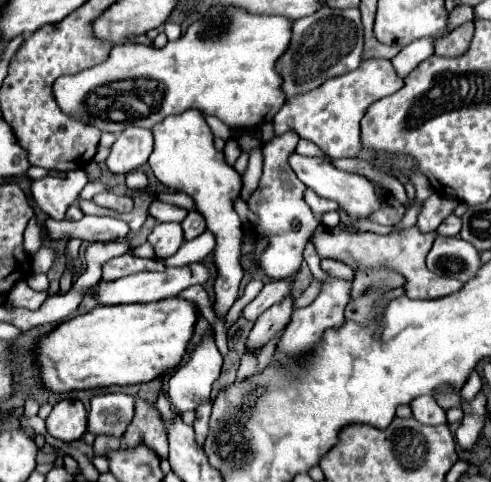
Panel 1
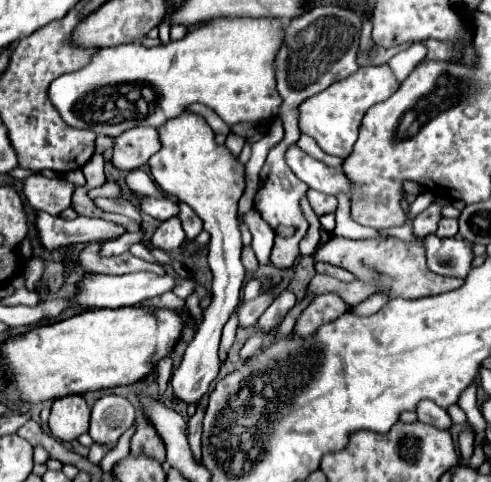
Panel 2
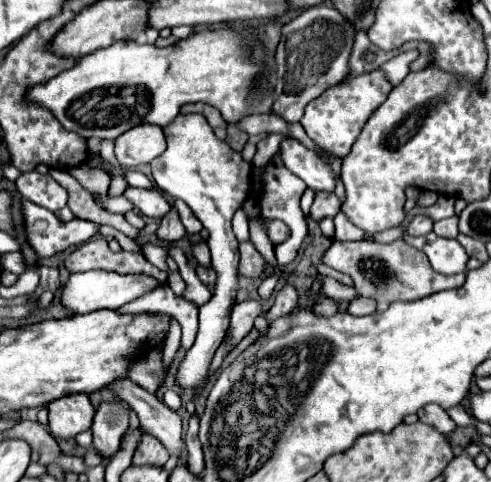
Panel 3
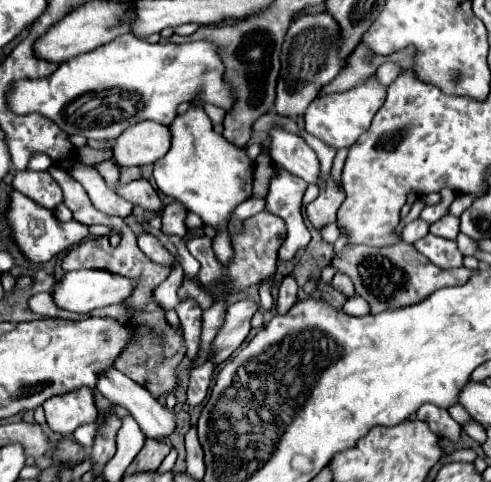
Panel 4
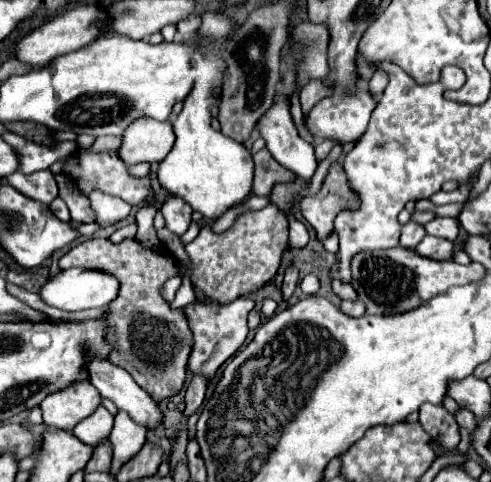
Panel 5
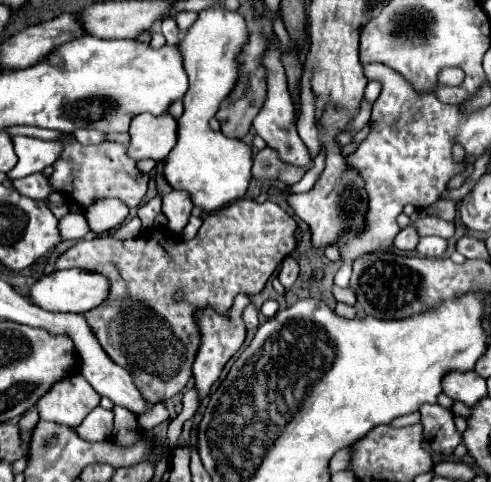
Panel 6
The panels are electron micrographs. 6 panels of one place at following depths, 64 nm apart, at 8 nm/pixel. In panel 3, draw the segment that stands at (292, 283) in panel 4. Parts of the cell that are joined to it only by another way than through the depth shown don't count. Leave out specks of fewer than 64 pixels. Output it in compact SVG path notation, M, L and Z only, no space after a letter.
M286 284L278 294L276 294L276 300L274 300L274 306L270 308L270 312L266 314L266 320L272 322L280 316L286 316L292 308L296 308L296 300L298 300L298 292L292 284Z

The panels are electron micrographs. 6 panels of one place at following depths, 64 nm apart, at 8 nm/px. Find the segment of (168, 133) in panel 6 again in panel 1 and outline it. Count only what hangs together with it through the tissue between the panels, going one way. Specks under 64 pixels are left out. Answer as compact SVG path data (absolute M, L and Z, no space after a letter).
M126 128L118 134L116 142L110 148L110 156L106 158L106 166L114 174L128 174L150 158L154 150L152 130L148 128Z

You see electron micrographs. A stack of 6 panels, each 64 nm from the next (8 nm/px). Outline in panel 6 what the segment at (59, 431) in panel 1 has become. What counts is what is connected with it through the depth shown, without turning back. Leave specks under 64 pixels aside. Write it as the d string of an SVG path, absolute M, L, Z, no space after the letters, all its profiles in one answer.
M80 372L68 374L56 382L36 404L40 420L80 426L82 420L98 406L100 394L84 380Z

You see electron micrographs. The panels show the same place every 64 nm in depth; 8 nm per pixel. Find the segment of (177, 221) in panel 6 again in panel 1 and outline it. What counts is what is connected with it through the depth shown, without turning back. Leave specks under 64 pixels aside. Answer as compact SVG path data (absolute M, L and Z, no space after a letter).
M164 222L158 224L152 234L148 236L148 242L154 246L158 258L168 258L172 256L180 244L184 242L184 232L178 222Z

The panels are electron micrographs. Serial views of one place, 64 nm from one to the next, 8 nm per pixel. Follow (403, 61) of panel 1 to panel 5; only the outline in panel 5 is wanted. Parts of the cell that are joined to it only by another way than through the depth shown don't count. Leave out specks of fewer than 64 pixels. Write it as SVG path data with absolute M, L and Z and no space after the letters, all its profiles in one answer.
M376 72L376 74L372 76L372 80L368 82L368 90L372 92L372 96L380 96L380 94L384 92L386 84L388 84L386 74L384 74L384 72Z

